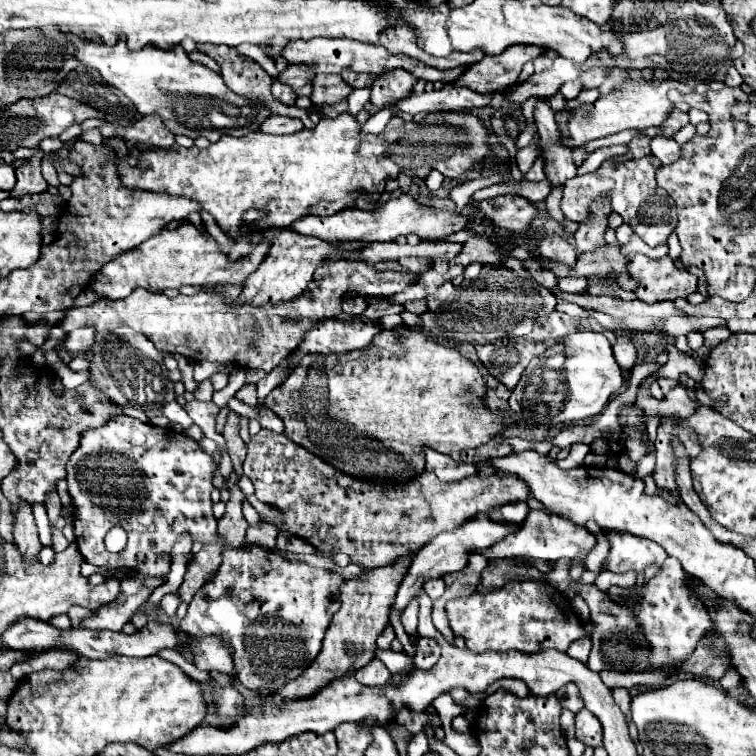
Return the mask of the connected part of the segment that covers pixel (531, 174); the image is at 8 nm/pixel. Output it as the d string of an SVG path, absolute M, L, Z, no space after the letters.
M541 156L535 160L535 164L531 166L531 170L525 174L525 178L527 178L527 180L533 180L533 182L547 180L547 176L545 176L545 160L543 160Z

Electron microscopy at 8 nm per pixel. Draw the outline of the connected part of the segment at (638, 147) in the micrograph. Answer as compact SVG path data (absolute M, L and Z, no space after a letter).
M637 136L637 138L633 138L631 142L629 142L629 148L631 148L631 152L627 152L627 156L625 158L641 158L641 156L647 156L651 150L649 150L649 142L651 142L651 138L647 138L647 136Z

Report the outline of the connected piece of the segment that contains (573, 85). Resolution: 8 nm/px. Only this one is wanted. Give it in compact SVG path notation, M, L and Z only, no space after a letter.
M567 82L567 84L563 84L563 86L559 88L559 92L561 92L567 100L573 100L573 98L577 98L577 94L581 92L581 88L583 88L581 82Z

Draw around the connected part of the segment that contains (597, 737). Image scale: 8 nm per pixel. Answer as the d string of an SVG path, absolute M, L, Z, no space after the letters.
M577 712L575 714L575 730L577 730L577 740L581 740L585 746L601 746L603 740L603 730L599 720L591 712Z

